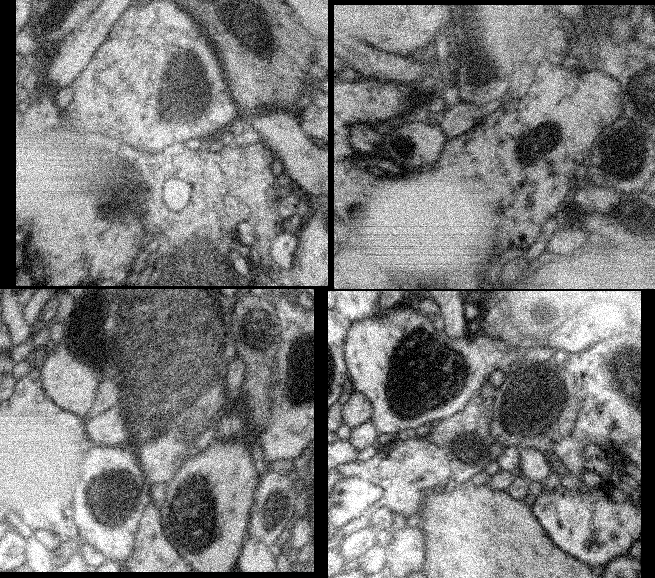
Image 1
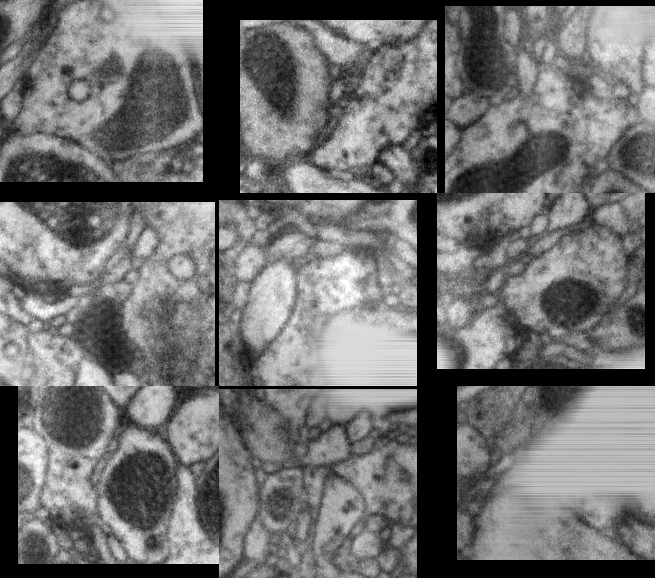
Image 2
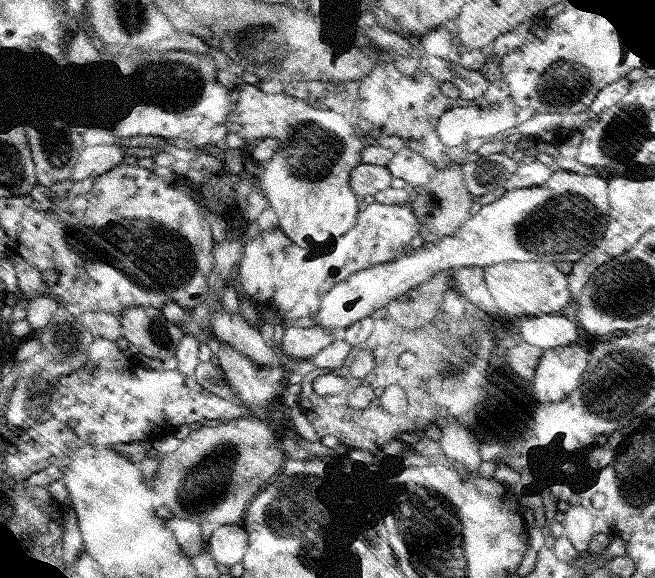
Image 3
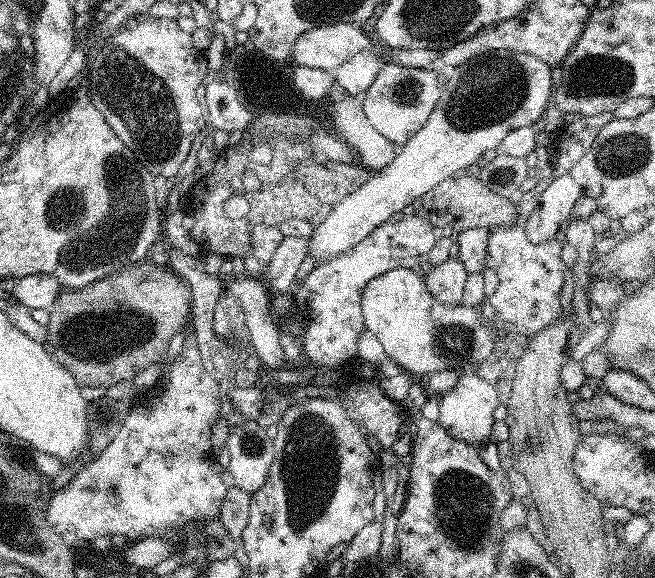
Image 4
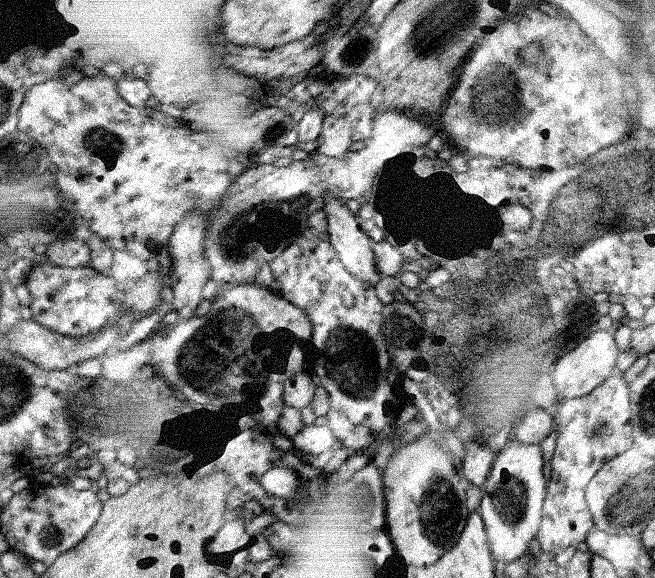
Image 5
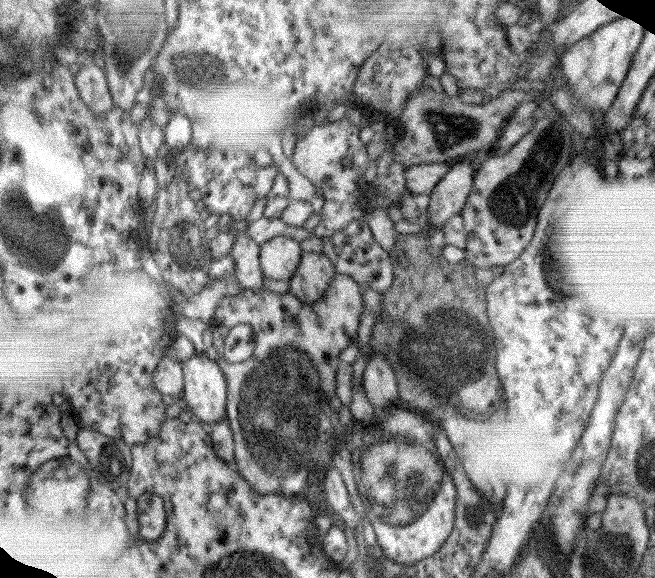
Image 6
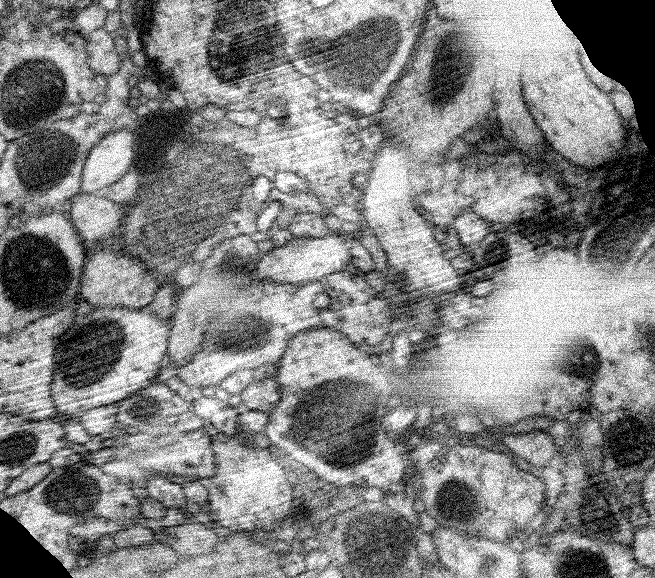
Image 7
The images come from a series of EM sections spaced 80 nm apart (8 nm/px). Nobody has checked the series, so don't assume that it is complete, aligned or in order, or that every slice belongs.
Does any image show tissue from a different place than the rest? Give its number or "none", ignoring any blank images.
6

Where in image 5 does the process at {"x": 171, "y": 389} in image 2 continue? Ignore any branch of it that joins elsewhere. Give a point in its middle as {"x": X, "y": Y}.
{"x": 533, "y": 428}

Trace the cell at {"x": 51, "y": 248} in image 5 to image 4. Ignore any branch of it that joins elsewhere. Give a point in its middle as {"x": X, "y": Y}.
{"x": 368, "y": 541}

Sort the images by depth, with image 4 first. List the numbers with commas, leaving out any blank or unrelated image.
4, 3, 2, 7, 1, 5

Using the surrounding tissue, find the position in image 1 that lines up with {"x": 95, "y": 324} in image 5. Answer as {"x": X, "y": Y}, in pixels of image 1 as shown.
{"x": 530, "y": 314}

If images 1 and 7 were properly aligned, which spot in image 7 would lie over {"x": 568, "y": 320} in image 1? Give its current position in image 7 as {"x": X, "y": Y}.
{"x": 460, "y": 525}

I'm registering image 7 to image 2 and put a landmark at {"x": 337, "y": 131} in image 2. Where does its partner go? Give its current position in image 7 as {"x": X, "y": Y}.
{"x": 450, "y": 174}

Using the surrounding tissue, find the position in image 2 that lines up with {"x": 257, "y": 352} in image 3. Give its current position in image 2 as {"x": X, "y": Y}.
{"x": 314, "y": 217}

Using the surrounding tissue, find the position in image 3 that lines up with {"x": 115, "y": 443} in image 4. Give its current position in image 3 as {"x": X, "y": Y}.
{"x": 113, "y": 436}

